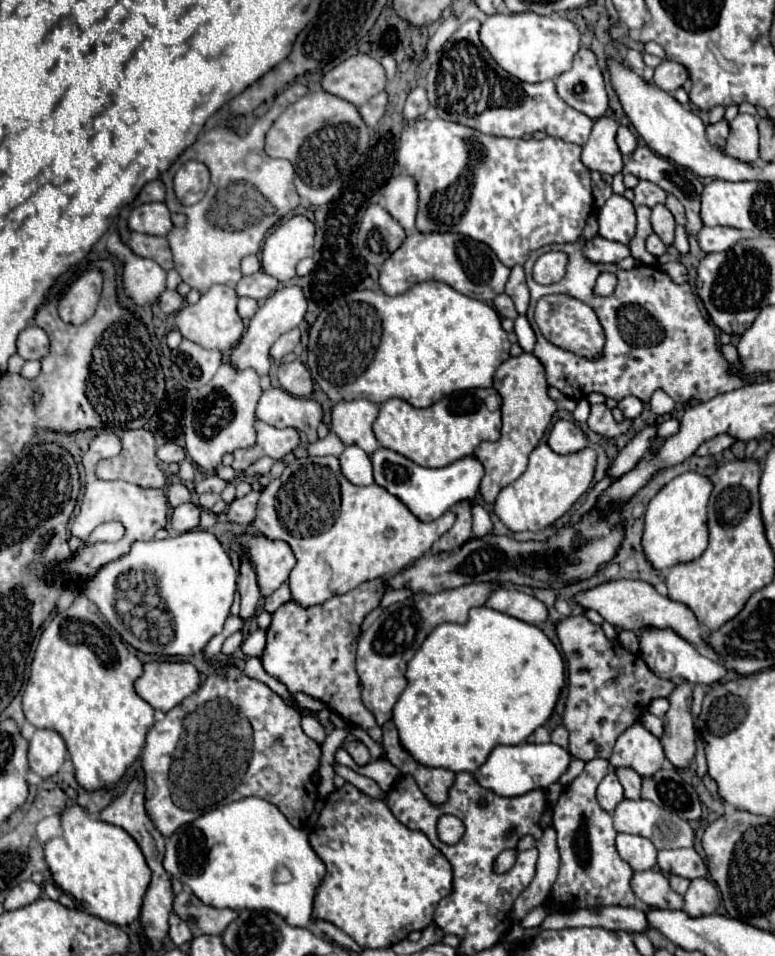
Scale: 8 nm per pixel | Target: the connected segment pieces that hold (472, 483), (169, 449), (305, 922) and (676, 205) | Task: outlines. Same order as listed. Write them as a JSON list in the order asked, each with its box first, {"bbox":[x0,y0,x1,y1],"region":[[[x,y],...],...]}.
[{"bbox":[371,448,483,522],"region":[[[379,448],[371,456],[371,462],[373,462],[375,482],[383,486],[389,494],[397,496],[421,522],[431,522],[439,518],[441,514],[451,510],[457,502],[463,502],[463,500],[473,502],[477,498],[479,482],[483,478],[483,466],[473,456],[461,458],[443,468],[423,468],[393,450]]]},{"bbox":[157,442,185,462],"region":[[[169,442],[169,444],[165,444],[165,446],[161,446],[159,450],[157,450],[157,458],[161,460],[161,462],[183,462],[185,460],[185,450],[181,448],[181,446],[177,446],[177,444],[173,444],[173,442]]]},{"bbox":[163,798,325,928],"region":[[[243,798],[229,802],[221,808],[209,810],[197,820],[181,826],[167,842],[167,852],[163,858],[165,870],[179,878],[191,892],[213,908],[231,908],[231,910],[273,910],[283,916],[289,926],[307,928],[311,924],[313,898],[317,888],[325,878],[325,864],[311,848],[308,832],[293,828],[281,810],[263,798]]]},{"bbox":[665,194,685,224],"region":[[[667,194],[667,202],[665,202],[665,206],[667,206],[669,212],[675,216],[675,222],[677,222],[677,224],[685,224],[685,210],[683,210],[681,202],[679,202],[673,194]]]}]

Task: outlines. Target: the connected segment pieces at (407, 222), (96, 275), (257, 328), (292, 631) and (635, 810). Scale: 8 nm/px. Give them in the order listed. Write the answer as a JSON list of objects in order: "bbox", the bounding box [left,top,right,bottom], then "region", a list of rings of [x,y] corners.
[{"bbox":[385,176,417,234],"region":[[[397,176],[385,186],[385,208],[409,234],[415,230],[417,188],[413,178]]]},{"bbox":[59,270,103,324],"region":[[[89,270],[77,282],[73,282],[59,302],[61,320],[67,324],[87,322],[95,314],[101,296],[101,286],[103,276],[99,270]]]},{"bbox":[231,286,307,376],"region":[[[283,286],[277,292],[273,292],[257,310],[257,314],[251,318],[245,334],[237,342],[237,346],[231,350],[231,360],[235,366],[249,366],[257,370],[259,376],[265,376],[271,368],[271,356],[269,348],[271,344],[287,330],[295,328],[301,324],[301,320],[307,314],[307,298],[303,294],[301,286]]]},{"bbox":[261,578,385,744],"region":[[[377,578],[311,608],[301,608],[289,600],[279,606],[277,612],[273,612],[271,626],[267,628],[267,646],[261,654],[265,672],[275,676],[291,694],[303,692],[315,700],[321,700],[349,726],[363,728],[379,744],[381,728],[361,702],[361,682],[355,672],[355,652],[361,624],[365,616],[379,606],[385,592],[385,578]]]},{"bbox":[615,800,693,848],"region":[[[623,800],[615,812],[615,830],[649,838],[655,848],[691,848],[693,830],[689,822],[661,810],[649,800]]]}]

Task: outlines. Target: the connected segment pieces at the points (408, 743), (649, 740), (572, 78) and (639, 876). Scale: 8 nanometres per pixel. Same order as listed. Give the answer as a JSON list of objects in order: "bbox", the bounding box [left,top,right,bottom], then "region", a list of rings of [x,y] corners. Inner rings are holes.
[{"bbox":[393,606,566,772],"region":[[[481,606],[481,608],[471,608],[469,610],[469,620],[465,624],[441,624],[441,626],[437,626],[425,638],[421,648],[415,652],[415,656],[409,660],[405,678],[407,678],[407,688],[403,690],[397,704],[393,706],[393,724],[397,726],[401,746],[423,766],[447,768],[447,770],[453,770],[453,772],[473,772],[473,770],[477,770],[477,766],[481,766],[481,762],[485,762],[485,754],[489,754],[489,750],[493,750],[493,746],[521,744],[523,740],[527,740],[527,736],[533,734],[535,728],[545,724],[545,720],[551,716],[551,712],[555,708],[555,702],[559,698],[561,688],[565,686],[566,670],[564,659],[557,652],[557,648],[553,646],[553,642],[541,632],[541,628],[537,628],[535,624],[521,622],[513,616],[501,614],[497,610]]]},{"bbox":[609,722,665,776],"region":[[[635,722],[617,738],[609,762],[613,768],[633,768],[641,776],[653,776],[663,768],[665,752],[661,742]]]},{"bbox":[557,48,609,120],"region":[[[579,48],[573,58],[573,68],[563,72],[557,80],[559,96],[577,112],[597,120],[609,108],[603,74],[597,66],[597,58],[591,50]]]},{"bbox":[631,870,683,910],"region":[[[659,870],[635,872],[631,886],[639,904],[647,910],[655,910],[655,908],[681,910],[683,908],[683,898],[671,890],[669,880]]]}]

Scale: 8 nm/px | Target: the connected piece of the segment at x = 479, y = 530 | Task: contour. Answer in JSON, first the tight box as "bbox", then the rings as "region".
{"bbox":[471,504,493,538],"region":[[[473,504],[471,512],[473,512],[473,532],[475,532],[475,536],[481,538],[481,536],[489,534],[491,528],[493,528],[489,512],[481,504]]]}

